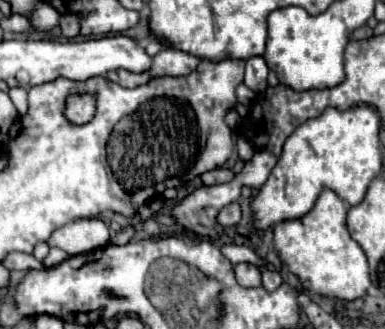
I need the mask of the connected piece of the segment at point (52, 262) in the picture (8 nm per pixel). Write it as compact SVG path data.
M52 248L52 250L50 250L50 254L46 256L44 264L46 264L48 268L52 268L52 266L58 266L58 264L62 264L66 258L68 258L68 254L66 254L64 250L60 250L60 248Z

